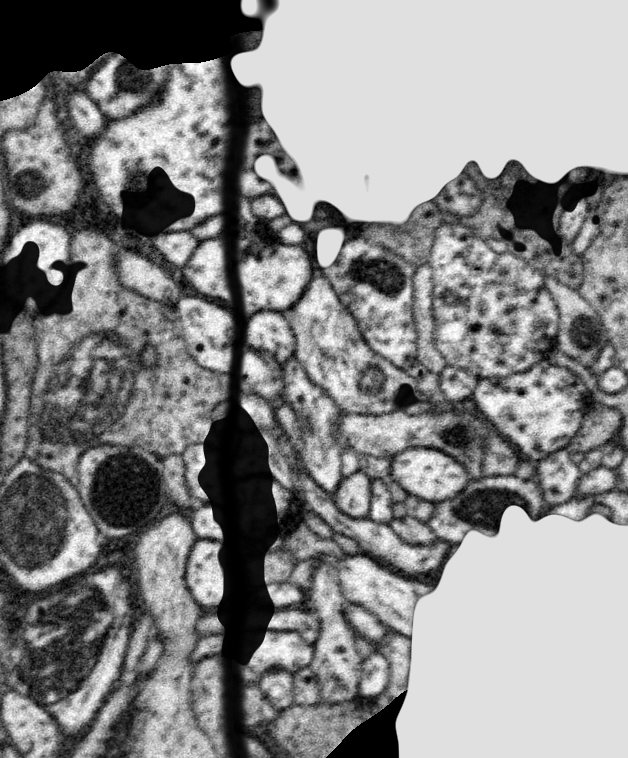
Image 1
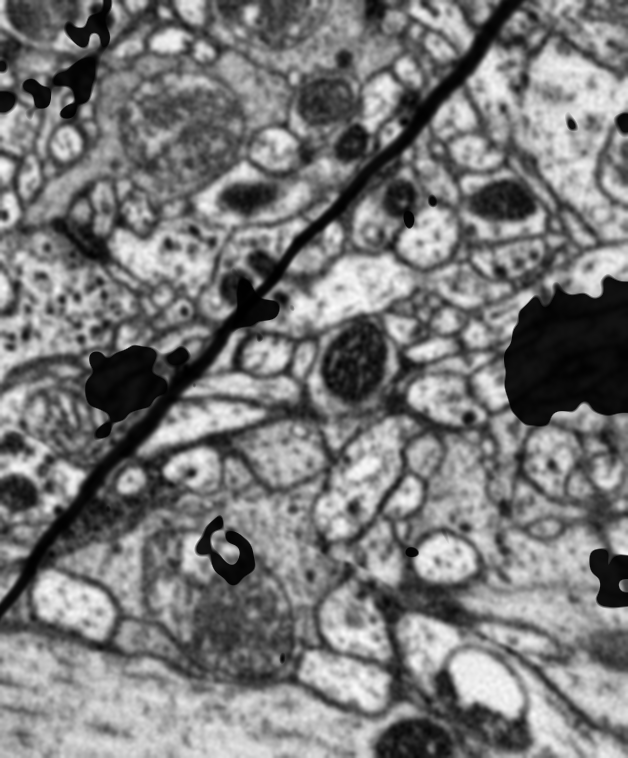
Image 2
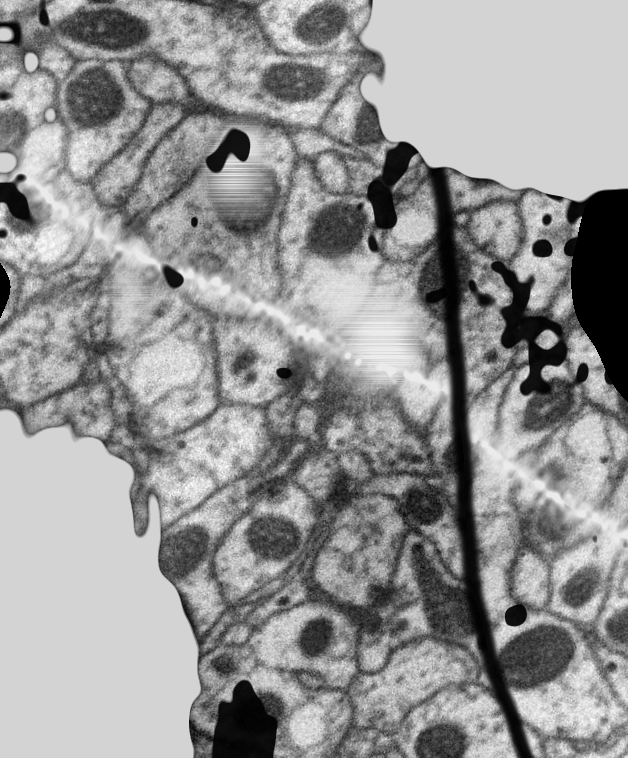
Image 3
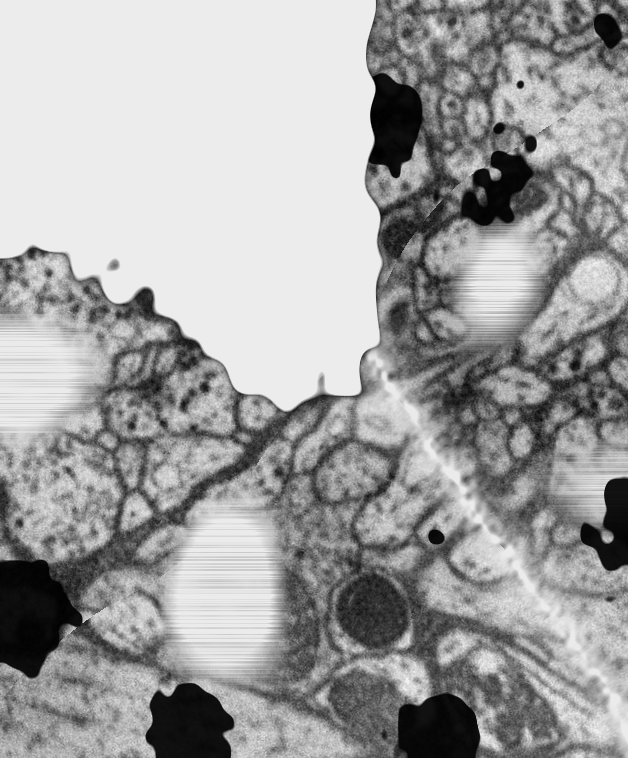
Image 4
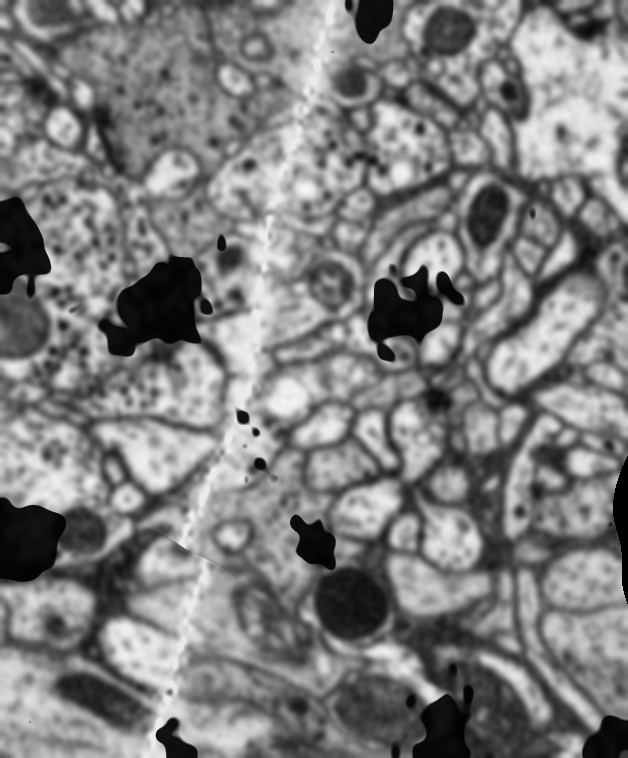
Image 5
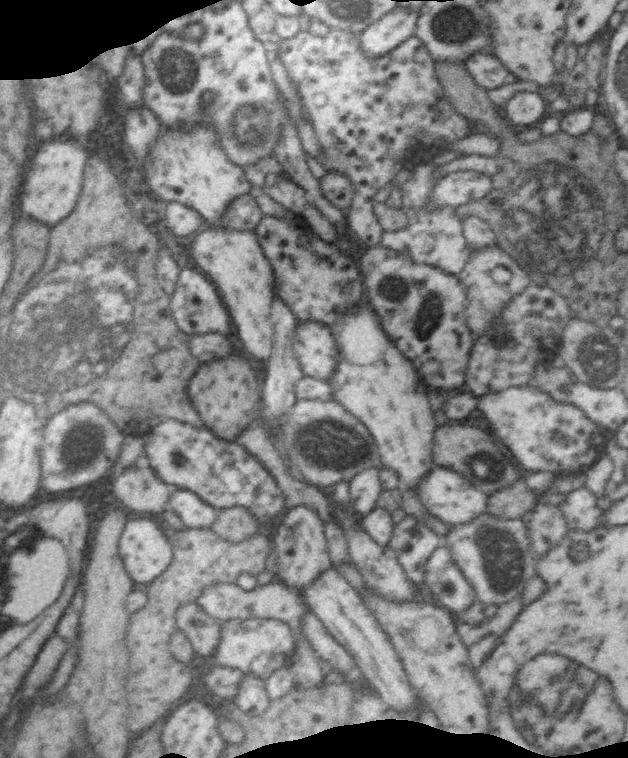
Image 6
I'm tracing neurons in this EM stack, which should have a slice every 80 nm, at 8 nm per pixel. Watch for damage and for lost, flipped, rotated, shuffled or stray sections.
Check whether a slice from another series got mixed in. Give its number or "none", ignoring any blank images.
3

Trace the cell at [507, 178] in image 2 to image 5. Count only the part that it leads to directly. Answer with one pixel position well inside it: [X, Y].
[490, 210]

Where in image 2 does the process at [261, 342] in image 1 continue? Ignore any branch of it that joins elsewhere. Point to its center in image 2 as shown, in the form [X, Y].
[263, 356]

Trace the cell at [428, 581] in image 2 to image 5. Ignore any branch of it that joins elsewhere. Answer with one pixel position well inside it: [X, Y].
[451, 539]

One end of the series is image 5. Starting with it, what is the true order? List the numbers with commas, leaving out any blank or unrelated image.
5, 1, 4, 6, 2

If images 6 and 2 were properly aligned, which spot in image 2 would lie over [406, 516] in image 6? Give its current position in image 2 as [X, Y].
[442, 293]

